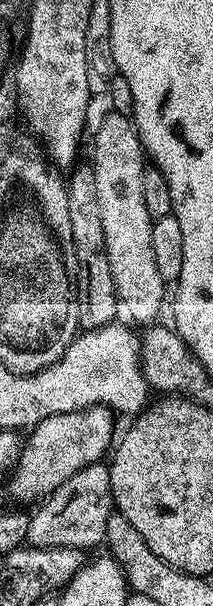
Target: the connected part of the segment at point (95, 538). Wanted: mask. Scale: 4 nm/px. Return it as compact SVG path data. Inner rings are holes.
M104 463L86 466L82 473L66 479L66 483L49 493L40 507L29 519L29 546L45 549L71 547L80 551L90 548L91 545L101 544L105 540L107 521L114 514L109 466Z

